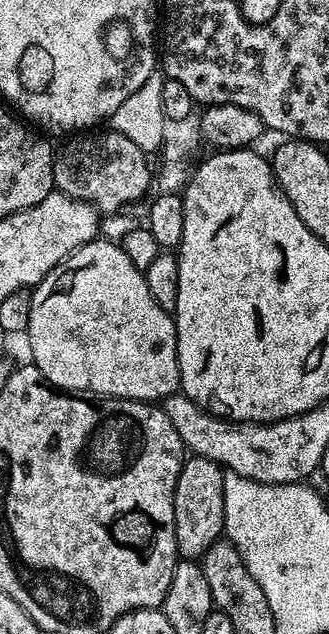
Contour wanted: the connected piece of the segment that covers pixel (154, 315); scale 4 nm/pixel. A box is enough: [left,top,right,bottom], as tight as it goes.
[27,238,181,402]

